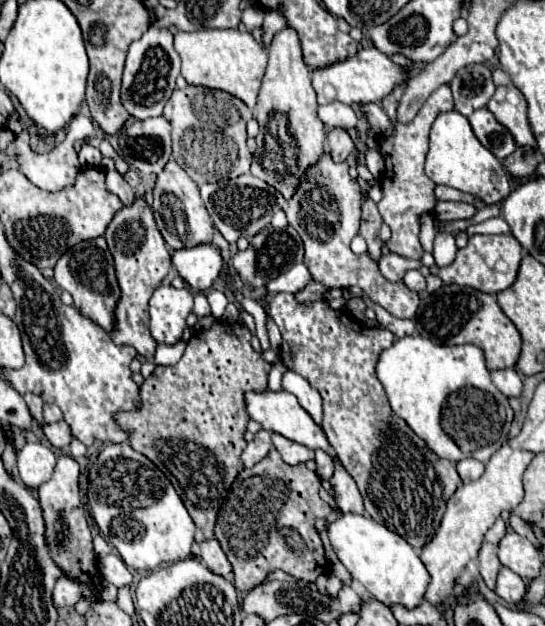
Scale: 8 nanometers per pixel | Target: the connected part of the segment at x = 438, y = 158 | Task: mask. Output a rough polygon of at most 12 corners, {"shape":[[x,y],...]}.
{"shape":[[441,112],[425,174],[443,186],[507,198],[507,172],[469,120]]}

